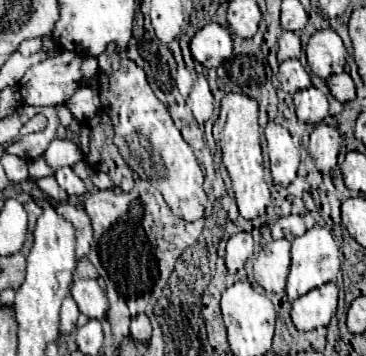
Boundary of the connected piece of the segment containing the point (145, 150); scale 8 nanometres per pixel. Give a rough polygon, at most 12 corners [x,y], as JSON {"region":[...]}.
{"region":[[108,44],[101,109],[114,145],[174,215],[204,215],[202,169],[150,89]]}

